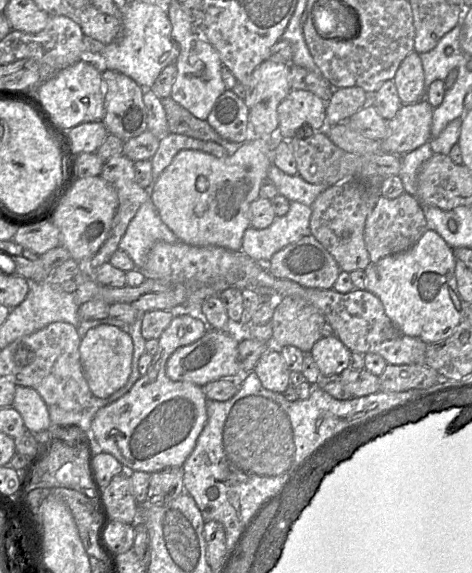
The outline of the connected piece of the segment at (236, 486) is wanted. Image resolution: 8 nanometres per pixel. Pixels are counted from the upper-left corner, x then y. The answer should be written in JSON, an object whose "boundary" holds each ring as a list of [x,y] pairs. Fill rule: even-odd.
{"boundary":[[[254,371],[244,373],[238,379],[237,393],[226,401],[207,400],[207,421],[196,445],[182,466],[184,492],[195,501],[205,521],[218,521],[225,530],[228,556],[246,523],[259,506],[276,494],[296,466],[326,439],[344,428],[361,422],[385,409],[411,397],[427,394],[446,387],[442,382],[423,389],[400,392],[378,391],[361,397],[336,399],[317,386],[313,386],[306,400],[287,400],[282,393],[266,389]]]}

